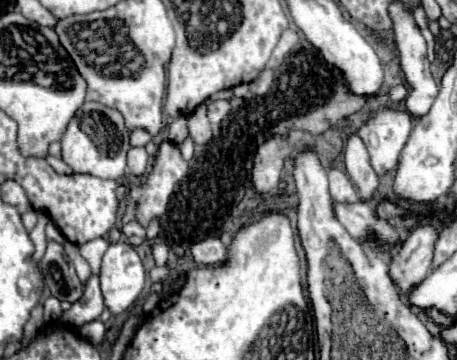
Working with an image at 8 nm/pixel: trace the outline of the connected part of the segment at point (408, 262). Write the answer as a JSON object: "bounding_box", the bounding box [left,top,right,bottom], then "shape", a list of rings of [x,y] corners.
{"bounding_box":[390,224,440,290],"shape":[[[420,224],[410,232],[400,252],[396,252],[394,258],[390,260],[390,276],[394,278],[398,288],[410,290],[430,274],[434,244],[438,236],[440,230],[436,226],[424,226],[424,224]]]}

